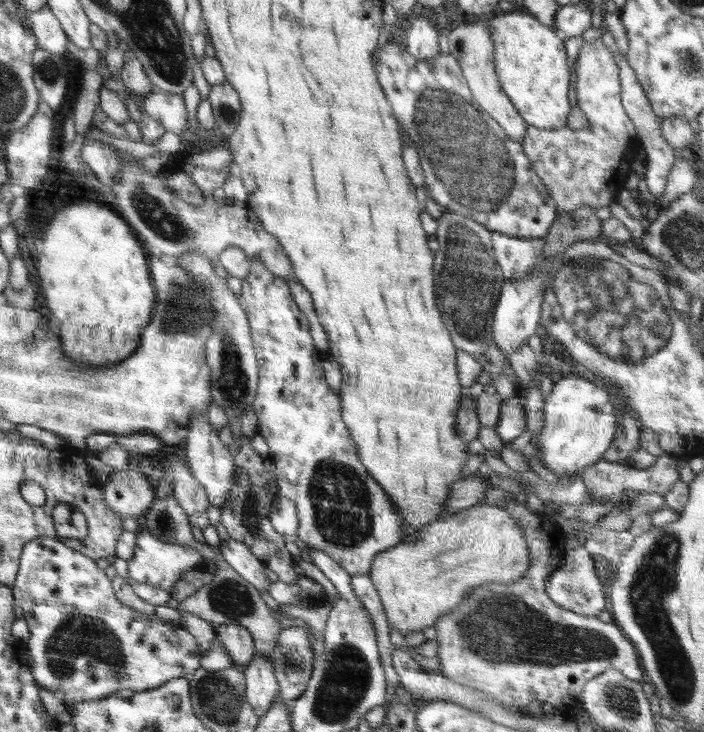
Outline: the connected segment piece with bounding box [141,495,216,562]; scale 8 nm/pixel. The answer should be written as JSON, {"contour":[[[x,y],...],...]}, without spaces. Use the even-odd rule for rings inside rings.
{"contour":[[[174,496],[160,498],[156,504],[152,504],[142,516],[141,524],[150,530],[150,534],[156,535],[156,540],[166,544],[188,546],[196,550],[204,560],[212,559],[216,562],[216,554],[212,552],[210,545],[205,546],[194,539],[187,514]]]}

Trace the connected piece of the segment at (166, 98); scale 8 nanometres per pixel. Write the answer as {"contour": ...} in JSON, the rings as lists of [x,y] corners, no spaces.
{"contour":[[[158,90],[147,94],[142,102],[142,109],[148,115],[165,126],[165,130],[178,135],[190,128],[187,106],[182,95]]]}

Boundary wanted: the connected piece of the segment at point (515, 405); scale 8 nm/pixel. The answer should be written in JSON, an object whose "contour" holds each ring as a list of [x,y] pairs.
{"contour":[[[516,397],[503,400],[499,418],[494,427],[498,436],[504,442],[510,442],[518,438],[524,430],[527,430],[527,412],[524,405]]]}

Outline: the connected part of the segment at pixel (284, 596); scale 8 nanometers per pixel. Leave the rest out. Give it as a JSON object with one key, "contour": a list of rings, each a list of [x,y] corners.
{"contour":[[[299,575],[294,584],[270,581],[269,593],[278,604],[299,604],[312,609],[328,603],[322,585],[304,575]]]}

